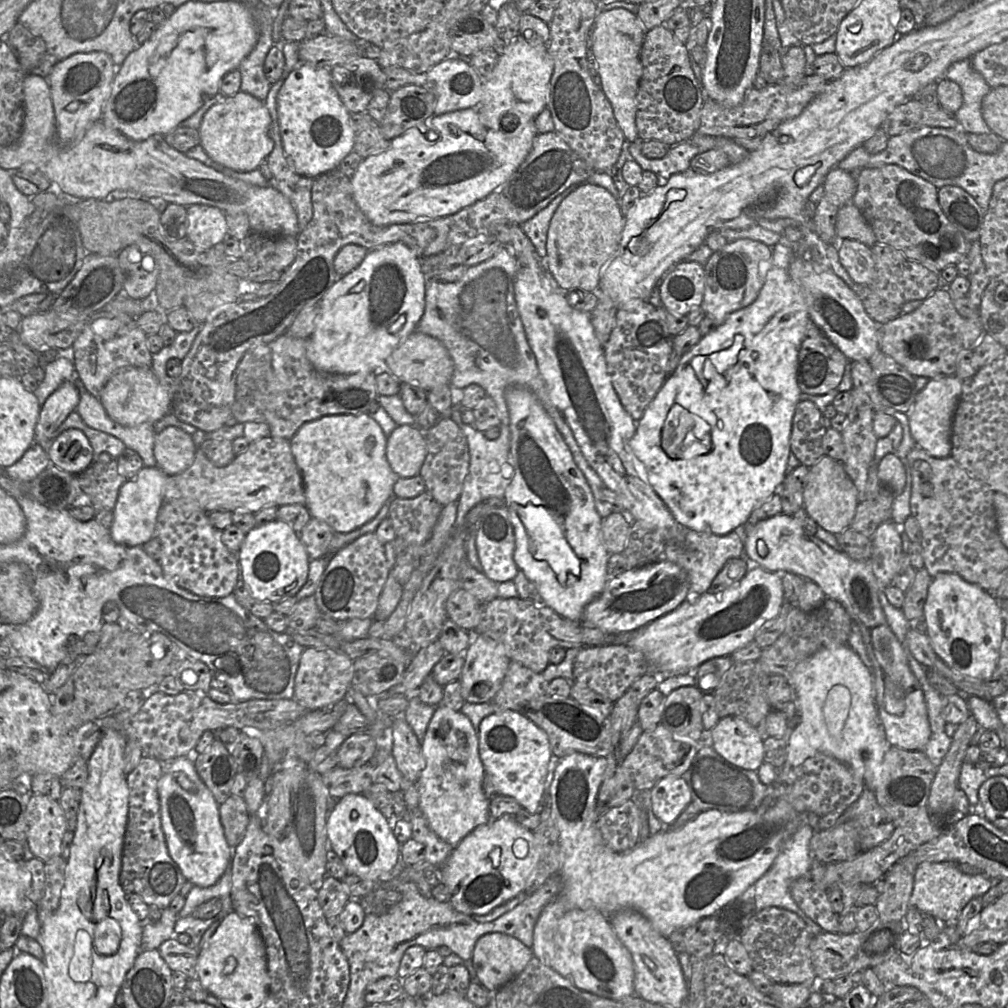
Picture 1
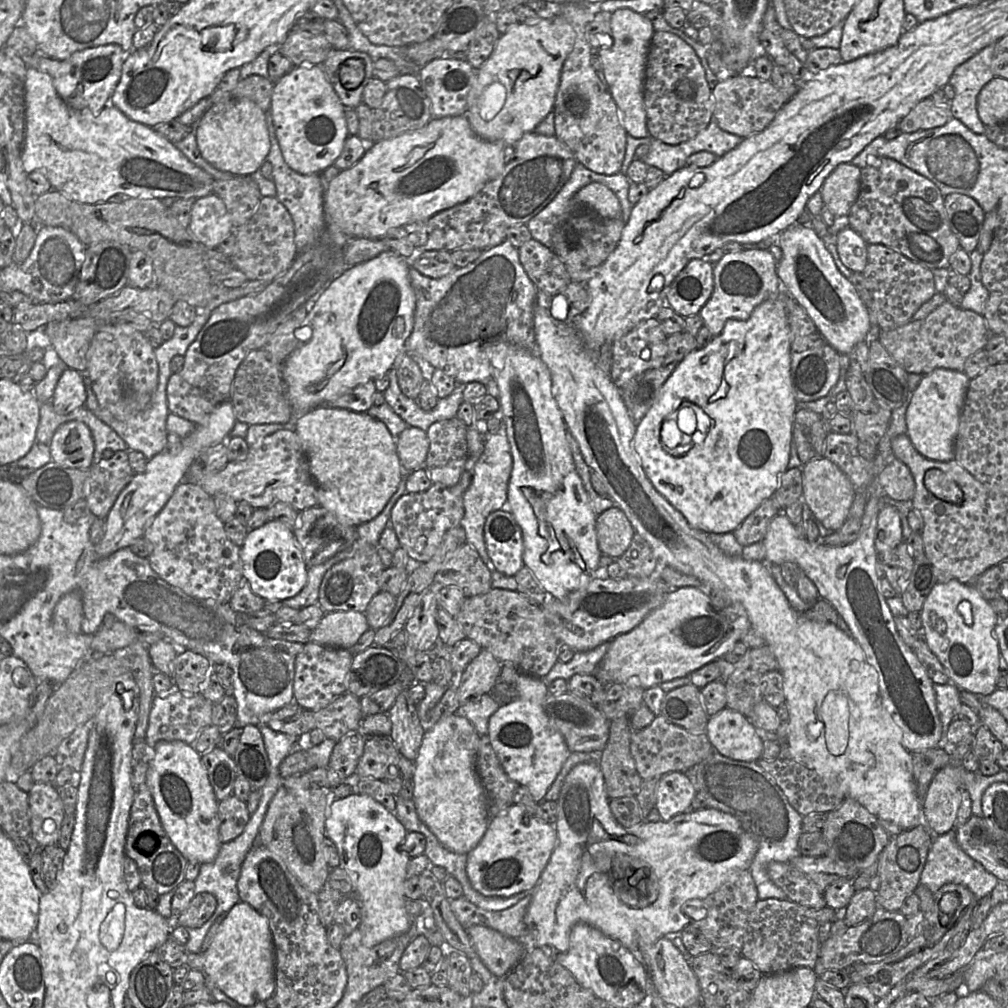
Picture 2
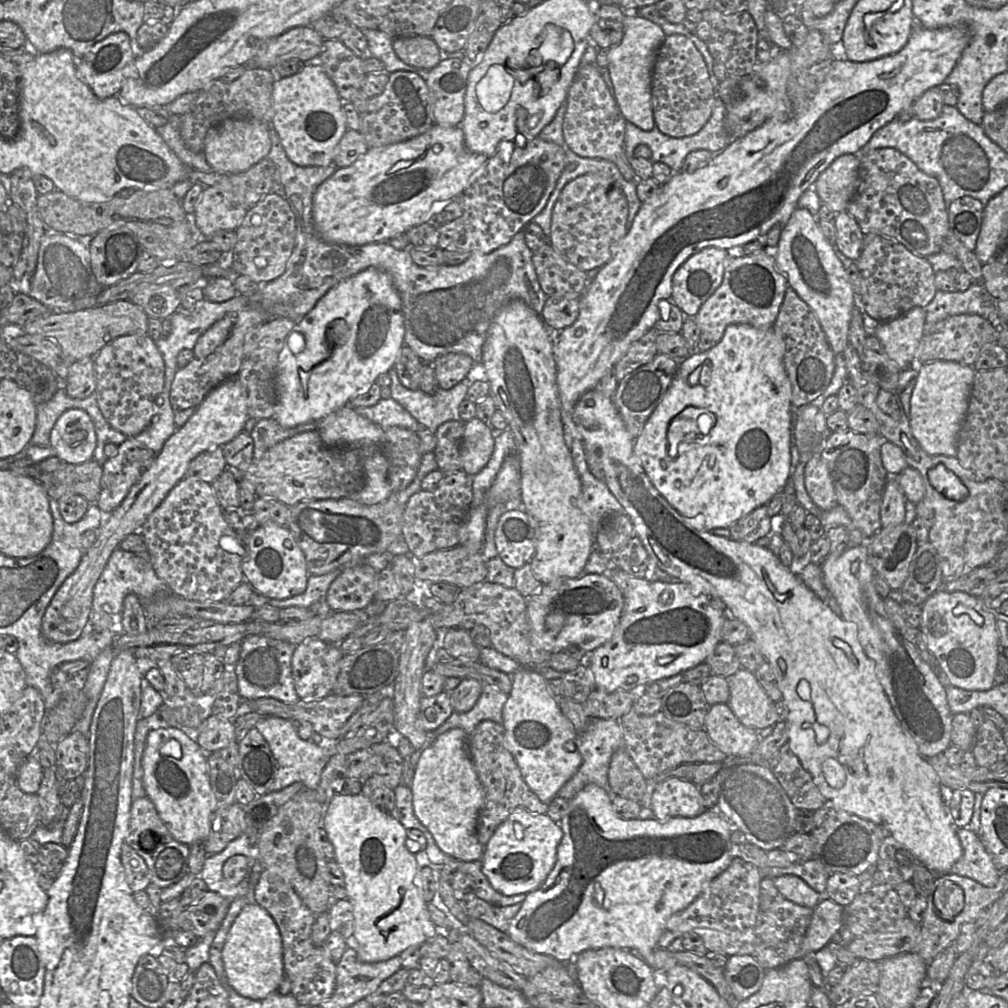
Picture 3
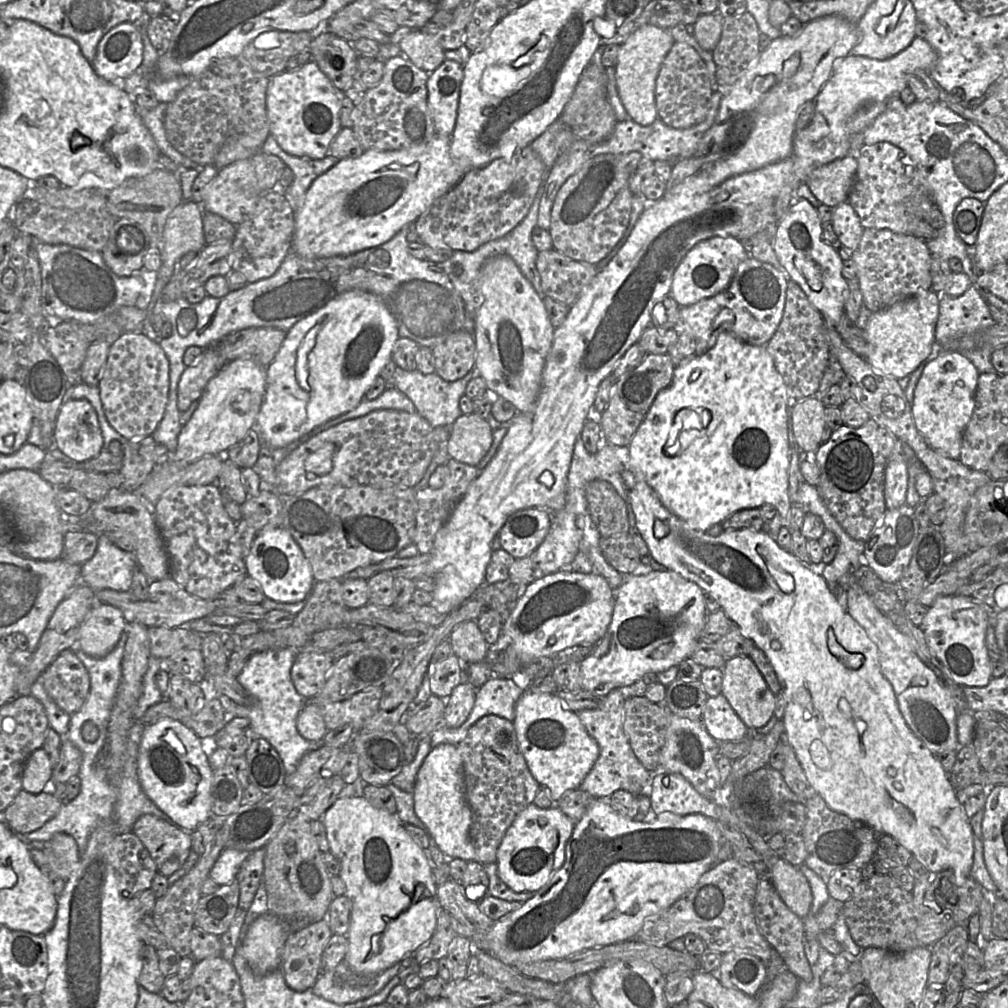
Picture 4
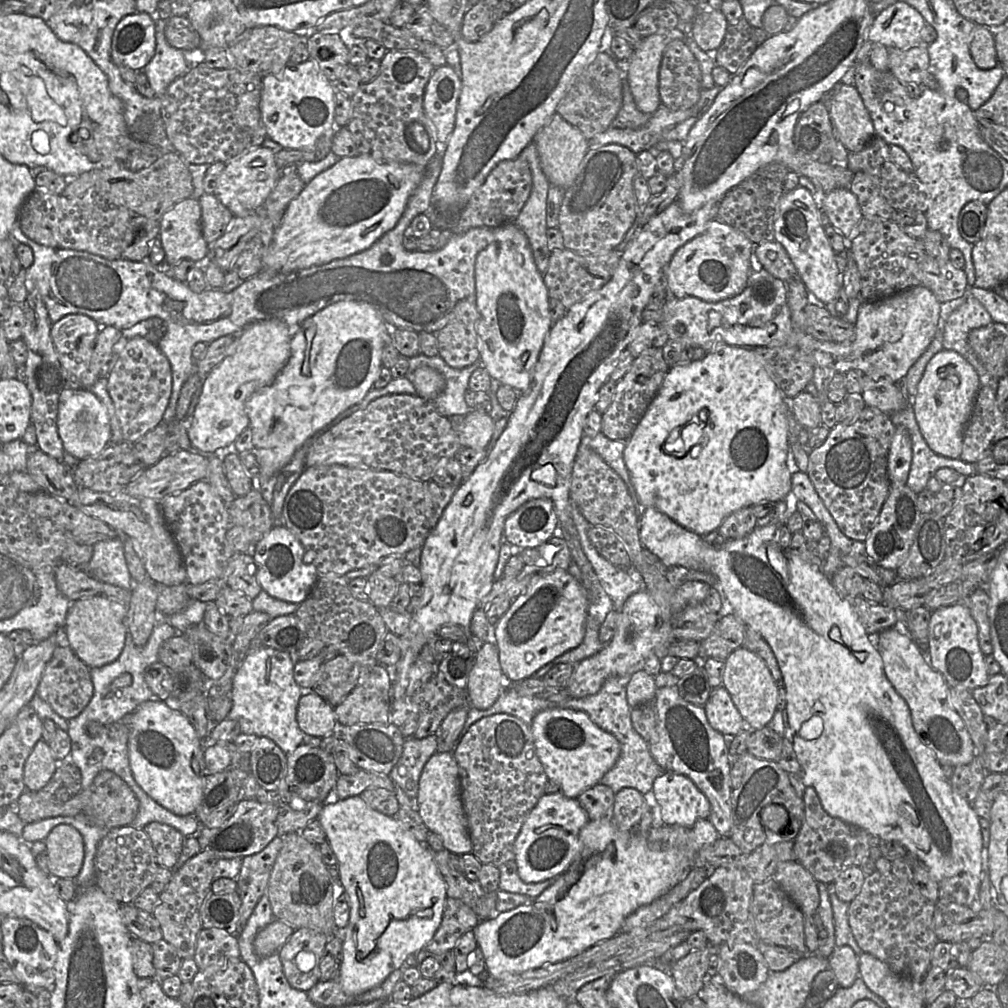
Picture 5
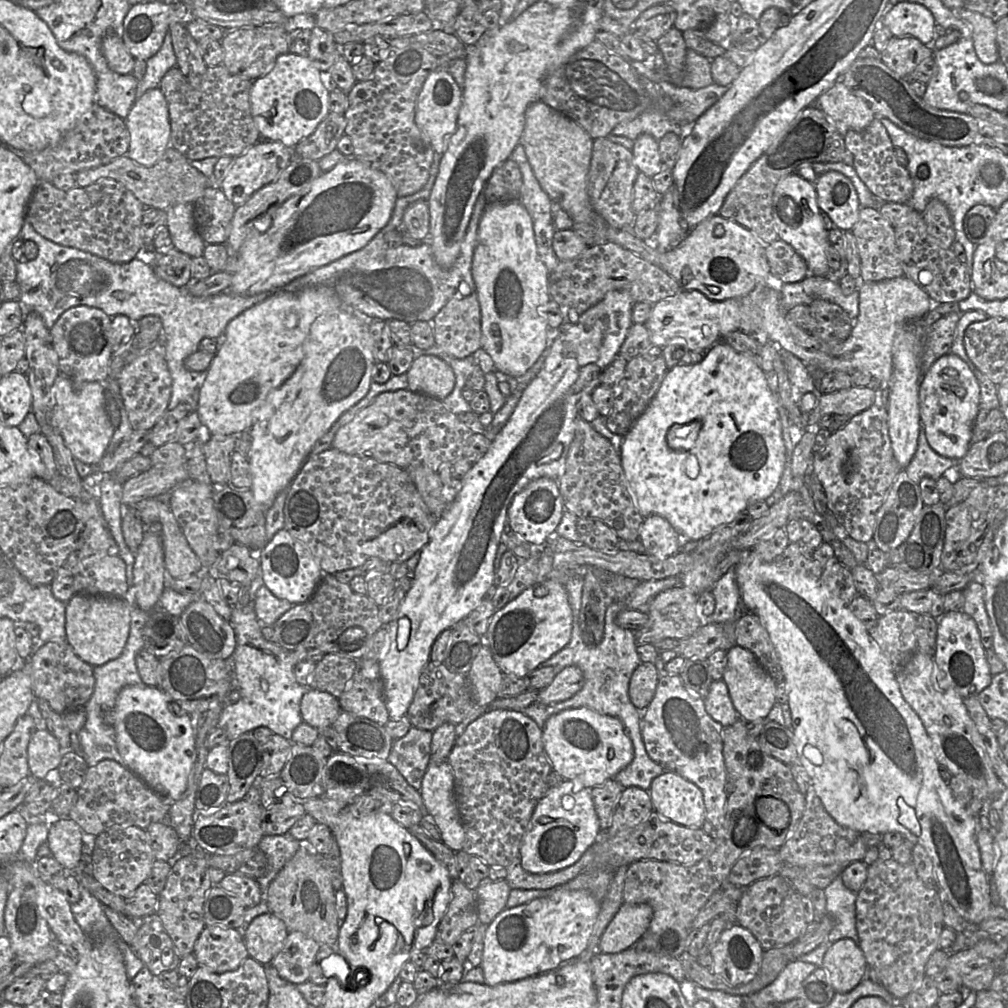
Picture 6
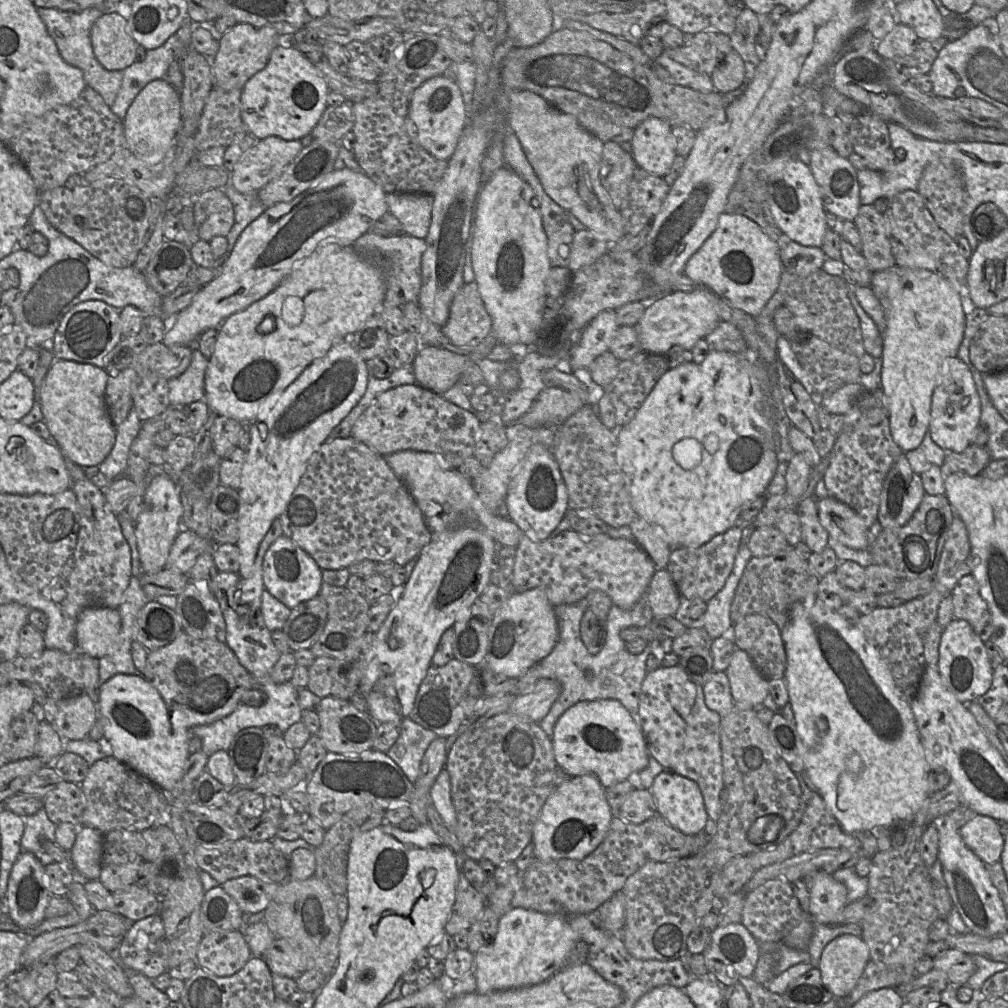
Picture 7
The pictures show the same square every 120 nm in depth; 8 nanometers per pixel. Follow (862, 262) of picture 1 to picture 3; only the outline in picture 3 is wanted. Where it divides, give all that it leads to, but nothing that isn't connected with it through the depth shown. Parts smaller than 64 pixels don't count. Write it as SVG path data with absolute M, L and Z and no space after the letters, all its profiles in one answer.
M846 210L837 214L835 228L836 244L840 252L852 261L856 261L860 257L865 236L858 223Z

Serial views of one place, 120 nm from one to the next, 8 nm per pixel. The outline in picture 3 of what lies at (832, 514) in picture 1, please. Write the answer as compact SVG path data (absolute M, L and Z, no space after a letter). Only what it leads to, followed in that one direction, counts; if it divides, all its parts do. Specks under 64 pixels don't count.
M813 454L804 469L805 488L814 503L823 511L838 505L833 480L827 462Z

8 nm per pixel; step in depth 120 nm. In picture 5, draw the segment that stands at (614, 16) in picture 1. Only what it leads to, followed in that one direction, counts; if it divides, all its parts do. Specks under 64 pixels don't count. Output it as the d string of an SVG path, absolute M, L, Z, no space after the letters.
M671 29L642 39L628 60L627 81L637 108L653 114L661 104L659 70L663 52L673 40L684 41L683 30Z

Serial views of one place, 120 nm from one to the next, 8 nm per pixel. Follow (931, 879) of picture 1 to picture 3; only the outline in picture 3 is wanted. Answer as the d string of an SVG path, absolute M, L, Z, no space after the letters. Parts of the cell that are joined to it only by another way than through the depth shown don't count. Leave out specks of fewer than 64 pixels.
M958 827L957 835L963 848L962 857L947 873L934 873L935 877L957 874L975 880L985 887L994 887L998 882L1000 870L995 866L979 833Z

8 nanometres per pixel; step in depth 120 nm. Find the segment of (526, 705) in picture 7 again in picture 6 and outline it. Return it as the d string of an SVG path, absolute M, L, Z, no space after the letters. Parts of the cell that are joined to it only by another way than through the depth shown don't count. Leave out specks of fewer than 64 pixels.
M577 666L563 668L546 688L538 691L535 703L550 705L567 700L581 690L584 676Z

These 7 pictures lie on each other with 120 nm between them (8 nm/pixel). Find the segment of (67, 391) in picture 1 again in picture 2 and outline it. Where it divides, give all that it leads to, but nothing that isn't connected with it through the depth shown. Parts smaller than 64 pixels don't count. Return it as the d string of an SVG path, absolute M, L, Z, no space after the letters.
M67 367L55 387L51 404L56 413L67 415L78 407L84 406L87 393L82 374Z

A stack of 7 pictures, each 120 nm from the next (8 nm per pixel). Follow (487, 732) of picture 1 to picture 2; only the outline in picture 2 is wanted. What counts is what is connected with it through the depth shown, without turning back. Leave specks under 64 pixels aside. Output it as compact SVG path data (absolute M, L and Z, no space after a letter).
M519 671L515 682L517 698L511 703L501 706L489 720L488 735L503 769L508 777L519 786L527 787L537 803L546 801L544 798L548 789L571 754L560 731L544 710L544 701L549 694L549 684L543 678Z

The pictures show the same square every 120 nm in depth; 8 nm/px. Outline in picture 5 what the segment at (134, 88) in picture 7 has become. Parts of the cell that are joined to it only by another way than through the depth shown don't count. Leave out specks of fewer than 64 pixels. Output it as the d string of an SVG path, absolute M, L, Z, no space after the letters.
M156 17L156 49L153 58L143 70L155 96L161 97L168 86L178 77L185 75L191 68L185 60L184 50L172 47L165 37L166 20Z

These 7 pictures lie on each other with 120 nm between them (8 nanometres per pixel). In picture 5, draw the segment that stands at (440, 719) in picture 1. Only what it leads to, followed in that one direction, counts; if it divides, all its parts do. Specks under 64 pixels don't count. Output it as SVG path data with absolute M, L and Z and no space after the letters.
M436 752L425 764L419 779L416 810L427 828L441 837L443 847L450 853L472 852L468 821L460 795L460 776L453 752Z

